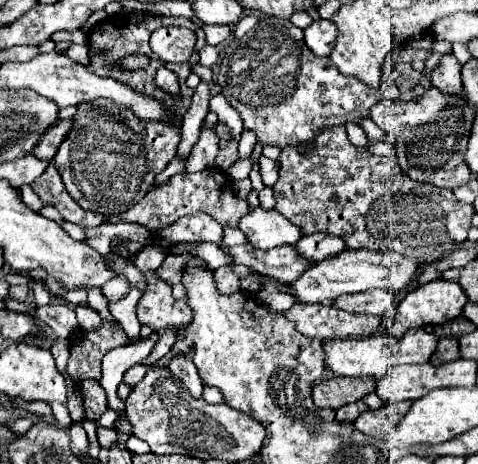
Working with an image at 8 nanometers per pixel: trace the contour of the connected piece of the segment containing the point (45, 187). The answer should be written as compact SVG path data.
M52 163L48 165L48 171L44 171L44 175L40 175L32 183L32 189L42 199L42 203L56 207L62 213L62 217L74 225L98 227L98 225L106 223L106 217L96 215L92 211L84 211L82 207L76 207L74 199L68 195L68 191L64 191L60 173L56 171L56 167Z

